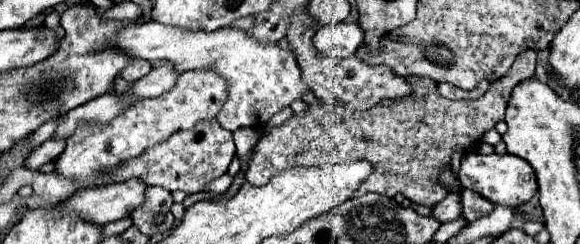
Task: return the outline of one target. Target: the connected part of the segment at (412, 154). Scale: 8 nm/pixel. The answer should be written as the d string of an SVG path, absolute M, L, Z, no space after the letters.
M533 50L521 52L509 72L491 82L489 90L479 100L453 102L437 94L433 80L407 78L407 82L413 86L411 96L399 98L393 104L383 100L365 112L347 110L339 102L311 104L303 114L295 114L283 126L263 134L253 150L253 158L245 176L251 186L265 186L277 172L287 168L367 160L371 166L375 166L375 172L351 198L367 192L377 192L389 198L403 194L415 204L431 208L447 196L447 190L437 184L435 178L441 174L441 168L451 162L453 150L473 150L479 146L481 136L487 130L505 120L505 110L513 88L535 74L535 58L537 54Z

